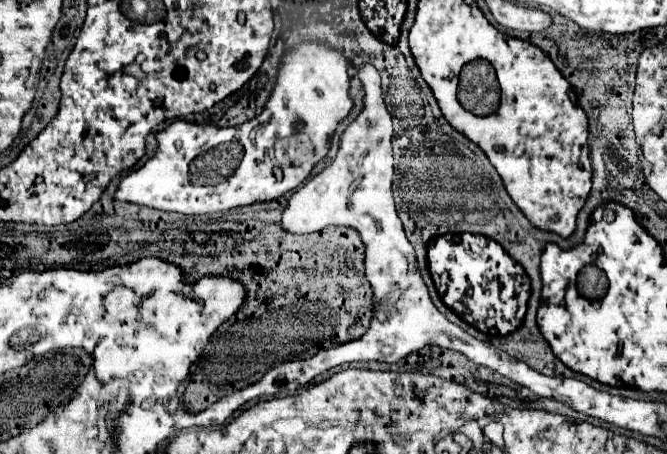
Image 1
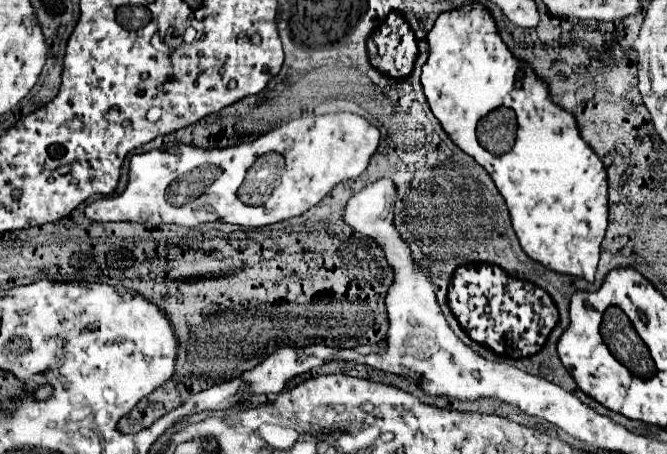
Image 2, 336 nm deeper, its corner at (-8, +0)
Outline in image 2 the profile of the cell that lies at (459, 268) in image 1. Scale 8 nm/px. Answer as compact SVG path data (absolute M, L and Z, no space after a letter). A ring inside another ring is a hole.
M468 263L454 271L452 289L448 289L448 305L462 329L474 341L512 359L538 353L558 321L558 309L542 287L520 281L510 273L506 275L504 269L488 263Z

